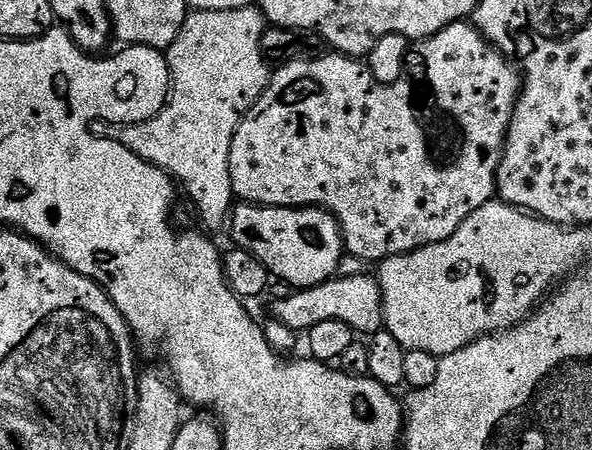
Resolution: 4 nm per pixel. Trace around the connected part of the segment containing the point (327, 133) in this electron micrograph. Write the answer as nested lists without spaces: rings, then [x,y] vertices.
[[[459,22],[440,30],[426,40],[419,40],[411,47],[406,57],[406,72],[395,84],[381,84],[371,74],[361,59],[341,54],[323,54],[312,60],[294,60],[283,64],[271,75],[270,85],[264,94],[240,122],[232,138],[230,155],[230,177],[232,190],[239,201],[261,204],[264,208],[324,208],[338,220],[342,231],[342,242],[347,253],[358,260],[381,262],[428,246],[432,242],[444,242],[480,206],[495,199],[498,186],[498,167],[502,152],[506,149],[506,132],[518,101],[520,72],[493,44],[485,40],[470,22]]]

